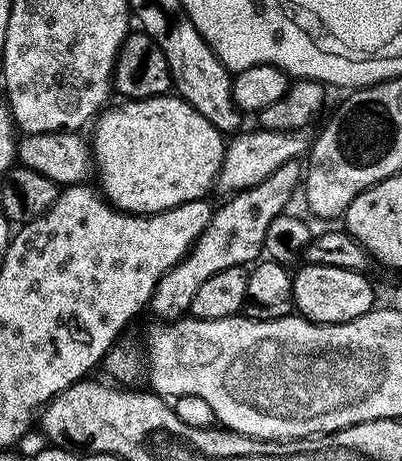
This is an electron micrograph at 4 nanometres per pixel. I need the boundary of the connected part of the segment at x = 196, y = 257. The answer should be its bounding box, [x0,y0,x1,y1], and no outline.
[150,169,302,321]

